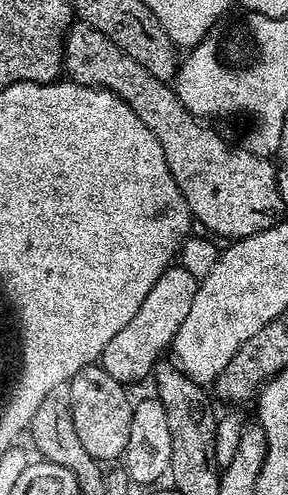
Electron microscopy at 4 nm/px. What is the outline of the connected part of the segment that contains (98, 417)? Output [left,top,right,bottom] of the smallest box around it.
[68,366,135,462]

